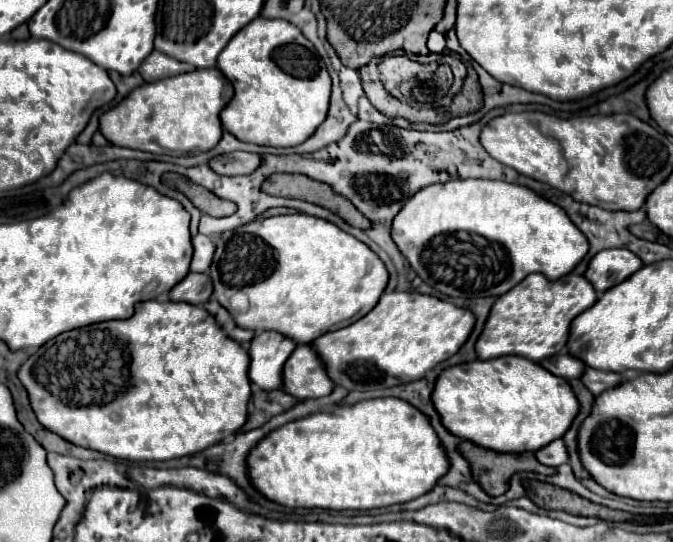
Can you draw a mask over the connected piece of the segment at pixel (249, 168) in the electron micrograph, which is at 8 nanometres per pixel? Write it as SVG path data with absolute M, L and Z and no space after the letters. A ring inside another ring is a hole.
M244 151L220 155L210 161L210 167L220 175L250 175L260 165L262 165L262 157L258 153L244 153Z

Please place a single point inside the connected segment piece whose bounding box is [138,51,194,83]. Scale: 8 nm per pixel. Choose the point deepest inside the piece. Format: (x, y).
(156, 66)

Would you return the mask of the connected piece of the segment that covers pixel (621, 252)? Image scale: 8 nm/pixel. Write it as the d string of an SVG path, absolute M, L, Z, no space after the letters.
M606 249L592 257L584 277L594 285L596 293L602 295L610 287L622 283L638 269L642 269L642 259L628 249Z

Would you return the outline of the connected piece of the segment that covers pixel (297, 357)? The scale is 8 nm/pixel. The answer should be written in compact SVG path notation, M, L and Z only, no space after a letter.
M298 345L294 349L294 353L290 355L290 359L286 361L286 369L284 369L284 389L300 399L318 399L318 397L326 397L334 391L334 381L330 381L328 373L326 373L326 365L322 361L322 357L318 355L318 351L312 345Z

